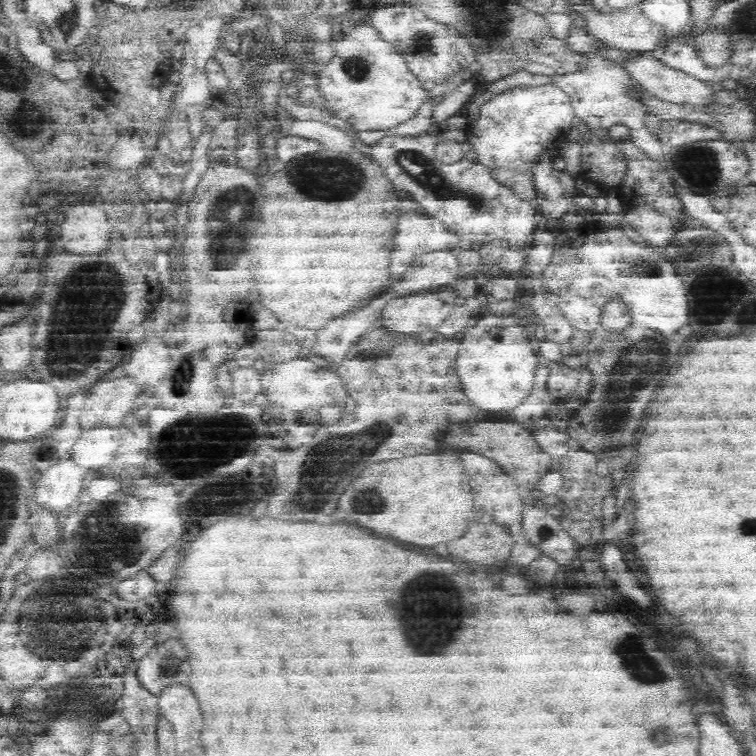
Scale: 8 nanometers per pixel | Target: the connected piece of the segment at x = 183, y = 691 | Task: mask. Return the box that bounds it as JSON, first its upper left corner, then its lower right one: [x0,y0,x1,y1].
[157,684,203,752]

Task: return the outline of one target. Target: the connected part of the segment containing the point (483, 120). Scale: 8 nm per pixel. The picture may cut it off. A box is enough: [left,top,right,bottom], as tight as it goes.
[463,69,578,220]

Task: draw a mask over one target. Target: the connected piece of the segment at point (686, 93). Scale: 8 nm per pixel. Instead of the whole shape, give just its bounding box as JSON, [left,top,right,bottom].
[622,53,714,107]

